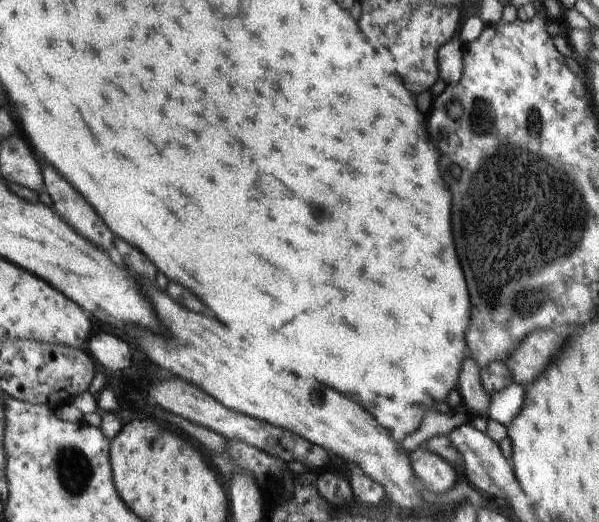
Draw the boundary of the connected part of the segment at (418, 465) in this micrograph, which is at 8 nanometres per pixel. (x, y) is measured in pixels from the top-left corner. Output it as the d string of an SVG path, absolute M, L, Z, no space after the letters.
M417 448L414 452L409 452L412 456L412 470L416 480L420 480L422 488L437 493L444 494L452 490L457 484L456 470L442 460L438 454L430 452L428 448Z

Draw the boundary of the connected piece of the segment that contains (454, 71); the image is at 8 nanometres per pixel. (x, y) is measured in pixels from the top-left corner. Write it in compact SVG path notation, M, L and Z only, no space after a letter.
M455 34L446 44L443 44L438 53L438 72L440 79L447 86L456 84L462 76L462 54L464 44L458 34Z

